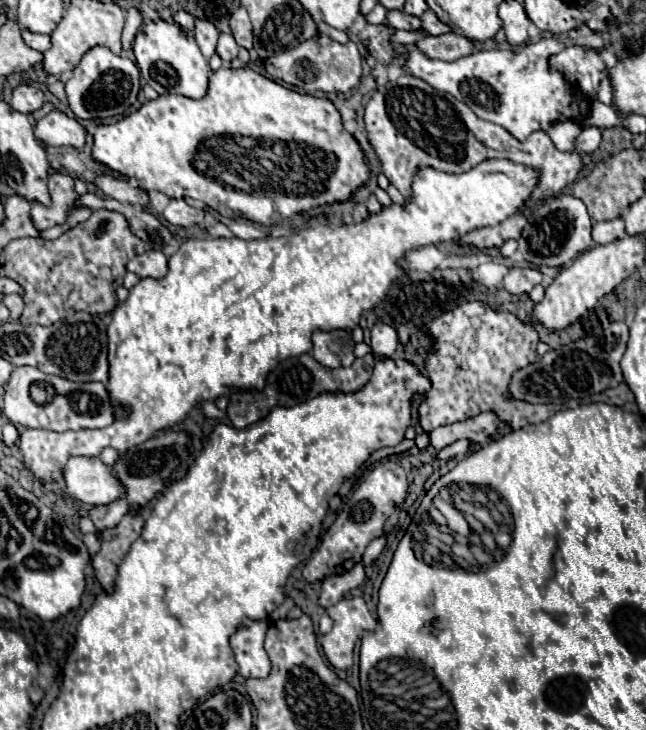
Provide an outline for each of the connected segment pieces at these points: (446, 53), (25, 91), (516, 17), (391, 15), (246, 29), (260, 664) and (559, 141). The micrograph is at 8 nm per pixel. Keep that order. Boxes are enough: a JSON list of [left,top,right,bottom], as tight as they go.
[[416,33,474,61],[12,85,44,113],[498,1,530,47],[388,11,422,31],[230,7,252,49],[230,619,270,679],[548,123,576,153]]

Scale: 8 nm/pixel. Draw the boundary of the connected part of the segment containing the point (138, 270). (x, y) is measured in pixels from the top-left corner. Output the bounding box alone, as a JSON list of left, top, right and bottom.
[128,249,168,279]

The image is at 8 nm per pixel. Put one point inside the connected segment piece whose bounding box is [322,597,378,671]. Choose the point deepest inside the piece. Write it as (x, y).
(351, 617)

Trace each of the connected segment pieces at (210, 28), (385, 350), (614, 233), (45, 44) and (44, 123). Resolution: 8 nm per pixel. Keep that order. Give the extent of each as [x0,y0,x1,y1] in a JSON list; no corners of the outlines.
[[194,19,218,59],[370,323,398,357],[592,219,624,245],[22,29,52,53],[34,111,86,149]]

